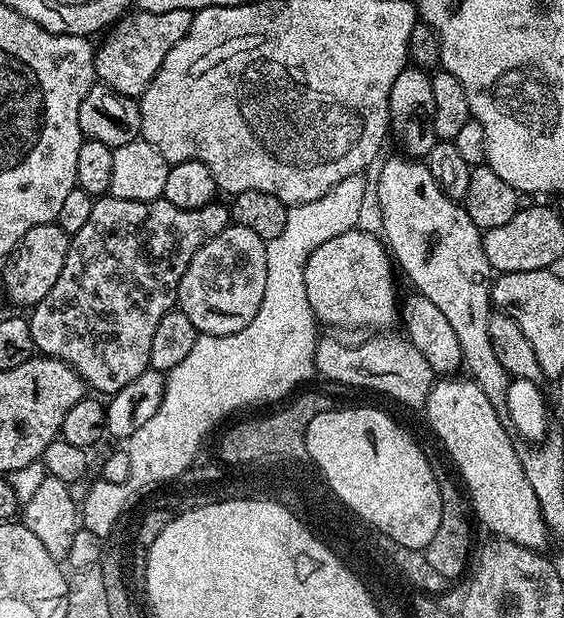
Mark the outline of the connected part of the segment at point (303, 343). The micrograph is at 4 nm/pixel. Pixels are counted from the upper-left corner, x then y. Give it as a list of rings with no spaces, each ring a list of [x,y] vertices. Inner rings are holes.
[[[365,173],[348,176],[348,180],[340,180],[340,184],[336,184],[336,188],[332,188],[324,196],[308,200],[308,204],[296,204],[287,209],[280,236],[266,244],[268,284],[264,284],[264,300],[260,300],[256,316],[252,316],[252,320],[244,328],[240,328],[240,332],[232,332],[228,336],[199,334],[192,352],[188,352],[186,359],[176,364],[176,368],[168,371],[164,400],[160,400],[160,408],[156,408],[156,413],[141,428],[136,428],[134,434],[129,435],[130,475],[119,486],[103,480],[97,481],[91,488],[90,495],[81,499],[81,529],[92,533],[99,540],[106,540],[106,531],[114,534],[116,530],[110,525],[110,522],[115,522],[114,514],[122,517],[118,510],[124,515],[127,513],[127,509],[122,506],[122,498],[126,498],[126,494],[130,494],[134,486],[142,486],[142,482],[154,482],[154,478],[181,479],[181,474],[185,475],[189,471],[194,457],[203,445],[202,437],[221,418],[228,417],[233,410],[242,410],[257,402],[278,402],[285,394],[293,395],[301,382],[315,377],[314,357],[320,326],[312,312],[312,304],[308,304],[308,288],[304,288],[304,268],[308,264],[308,256],[312,256],[312,252],[316,252],[316,248],[320,248],[324,240],[332,240],[332,236],[344,236],[344,232],[355,229],[361,223],[358,221],[366,206],[366,177]]]

